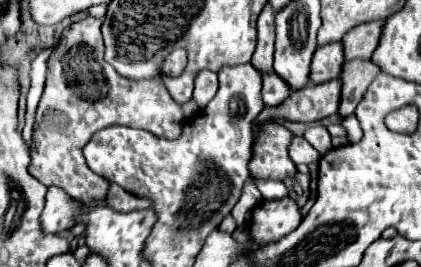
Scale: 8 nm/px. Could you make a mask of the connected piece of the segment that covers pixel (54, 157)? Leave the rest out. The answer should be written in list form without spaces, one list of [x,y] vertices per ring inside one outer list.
[[[84,18],[80,22],[74,22],[70,28],[62,32],[62,38],[58,46],[54,48],[52,56],[48,58],[48,76],[46,76],[46,88],[42,94],[42,100],[38,104],[36,112],[36,124],[34,124],[34,152],[30,152],[32,162],[28,164],[28,172],[42,182],[44,186],[58,186],[66,190],[70,196],[78,200],[104,200],[110,182],[98,174],[94,174],[86,158],[82,154],[82,148],[90,142],[90,138],[100,130],[108,126],[130,126],[130,128],[140,128],[148,130],[158,138],[168,138],[176,140],[182,134],[184,126],[184,114],[180,104],[176,104],[164,86],[164,82],[158,78],[152,80],[128,80],[120,76],[110,64],[104,60],[104,42],[102,42],[102,32],[100,32],[102,20],[100,18]]]

